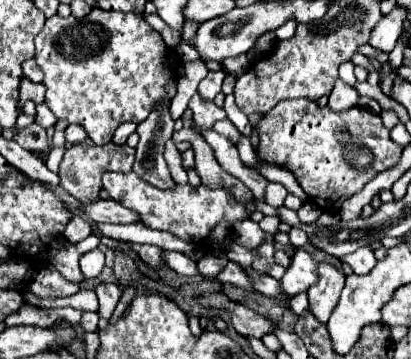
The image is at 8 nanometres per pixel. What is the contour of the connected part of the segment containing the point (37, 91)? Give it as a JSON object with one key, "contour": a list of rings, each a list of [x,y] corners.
{"contour":[[[27,77],[21,79],[21,87],[19,87],[19,99],[17,99],[17,109],[19,113],[23,113],[23,105],[27,101],[33,101],[33,103],[43,103],[45,99],[45,87],[41,83],[33,83],[29,81]]]}

